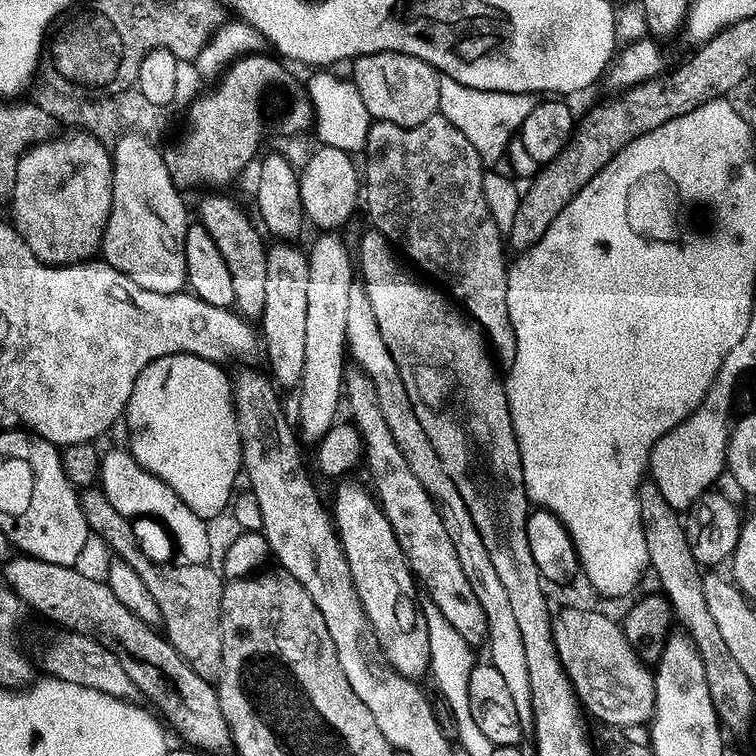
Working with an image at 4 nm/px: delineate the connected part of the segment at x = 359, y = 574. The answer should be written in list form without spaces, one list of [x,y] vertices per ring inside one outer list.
[[[340,484],[336,488],[336,505],[331,505],[331,513],[334,515],[334,525],[341,544],[344,546],[346,562],[350,566],[352,581],[356,587],[358,598],[364,607],[364,613],[368,615],[368,621],[376,632],[378,646],[384,651],[384,657],[388,664],[400,676],[420,678],[429,671],[428,637],[429,629],[420,625],[420,616],[416,613],[416,588],[417,581],[408,566],[398,538],[387,520],[387,516],[378,503],[377,497],[371,491],[368,492],[360,484]]]

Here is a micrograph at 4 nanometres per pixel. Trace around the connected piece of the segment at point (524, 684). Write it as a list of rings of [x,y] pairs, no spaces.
[[[354,280],[350,286],[348,316],[346,317],[346,336],[349,355],[356,360],[355,365],[364,371],[365,375],[373,382],[377,402],[379,403],[382,415],[386,418],[386,424],[398,444],[410,470],[420,480],[426,492],[433,500],[448,537],[454,545],[458,562],[462,566],[466,580],[474,592],[487,620],[487,641],[490,648],[489,661],[497,668],[502,675],[514,701],[519,725],[524,734],[533,733],[535,718],[533,710],[533,694],[530,688],[529,667],[526,661],[526,650],[522,641],[522,632],[518,627],[518,620],[511,609],[510,598],[506,595],[506,588],[498,580],[494,566],[491,565],[490,556],[482,538],[478,535],[474,520],[466,508],[458,488],[454,486],[450,476],[446,474],[445,467],[438,452],[434,449],[426,430],[418,420],[414,412],[413,403],[406,391],[405,382],[402,381],[401,371],[394,362],[393,355],[387,349],[382,340],[381,331],[375,321],[374,310],[371,309],[370,300],[366,297],[364,285],[361,281]]]

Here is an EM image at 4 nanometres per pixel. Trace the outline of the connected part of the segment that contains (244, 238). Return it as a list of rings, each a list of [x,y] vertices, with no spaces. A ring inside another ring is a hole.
[[[223,193],[208,194],[210,195],[204,197],[198,206],[199,223],[222,254],[226,268],[230,271],[234,291],[231,299],[235,309],[244,319],[257,321],[263,317],[266,300],[267,245],[265,239],[262,240],[249,218],[228,197],[220,195]]]

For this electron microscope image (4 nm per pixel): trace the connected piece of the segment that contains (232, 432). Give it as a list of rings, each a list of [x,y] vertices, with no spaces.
[[[179,352],[158,358],[138,374],[134,390],[128,399],[126,421],[128,420],[128,440],[132,456],[148,472],[153,472],[162,482],[166,482],[205,522],[229,507],[233,499],[232,487],[236,475],[242,472],[240,454],[240,423],[236,421],[234,384],[224,373],[225,369],[194,354]]]

